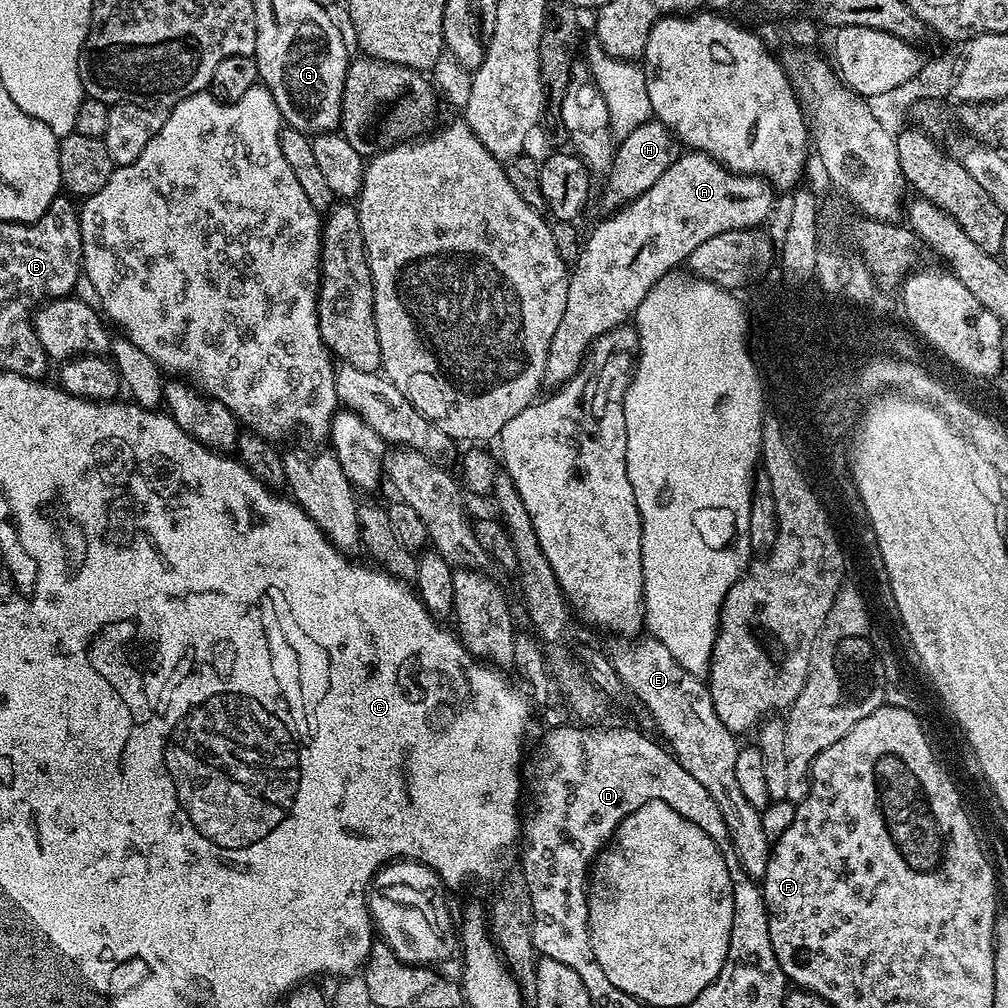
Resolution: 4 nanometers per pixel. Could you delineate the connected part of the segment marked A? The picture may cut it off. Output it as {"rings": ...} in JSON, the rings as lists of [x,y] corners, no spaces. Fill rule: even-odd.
{"rings":[[[688,150],[681,154],[658,178],[654,186],[624,207],[605,215],[605,220],[583,241],[580,256],[571,265],[566,290],[566,311],[554,338],[550,338],[549,353],[543,383],[562,386],[582,366],[588,348],[610,330],[621,327],[624,320],[633,315],[636,307],[650,294],[650,290],[664,276],[685,263],[691,252],[697,250],[716,234],[742,228],[759,227],[769,216],[774,206],[776,190],[771,183],[758,174],[739,173],[728,169],[707,152]]]}

